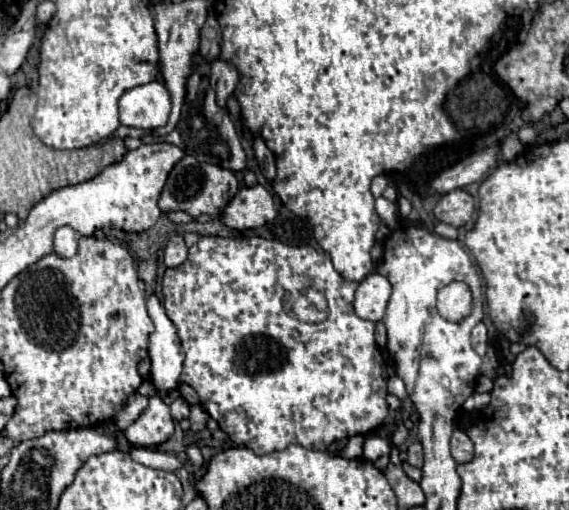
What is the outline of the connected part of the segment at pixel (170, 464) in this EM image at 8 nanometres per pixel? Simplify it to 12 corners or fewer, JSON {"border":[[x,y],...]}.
{"border":[[135,446],[131,458],[154,469],[181,468],[176,455]]}

